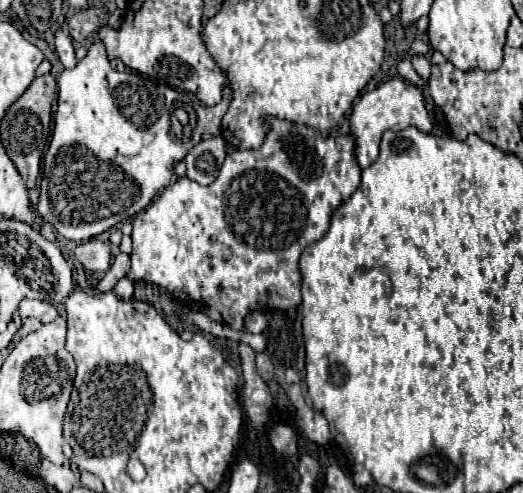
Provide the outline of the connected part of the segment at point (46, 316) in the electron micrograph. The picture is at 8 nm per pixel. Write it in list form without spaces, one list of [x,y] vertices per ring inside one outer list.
[[[24,298],[24,300],[20,302],[18,314],[20,314],[20,318],[34,316],[34,318],[38,318],[38,320],[44,322],[44,324],[58,318],[58,310],[56,310],[54,304],[42,302],[42,300],[28,300],[28,298]]]

